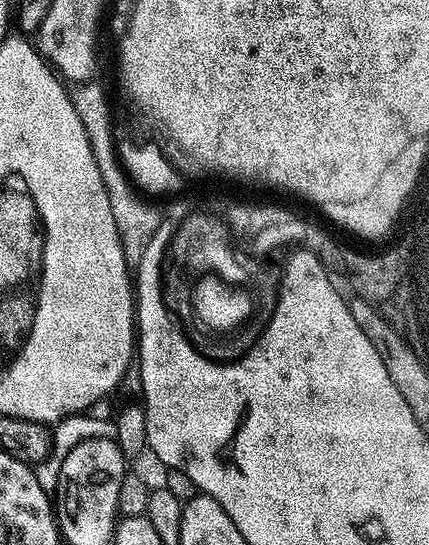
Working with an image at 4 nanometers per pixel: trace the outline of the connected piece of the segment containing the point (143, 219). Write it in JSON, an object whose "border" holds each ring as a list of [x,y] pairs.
{"border":[[[89,81],[75,88],[72,103],[78,109],[78,117],[82,117],[82,125],[86,129],[86,137],[90,141],[90,149],[94,153],[94,161],[98,161],[98,173],[102,173],[102,185],[106,185],[106,193],[110,197],[110,209],[114,212],[114,221],[118,225],[124,256],[129,264],[136,264],[142,257],[146,245],[158,233],[158,225],[162,212],[155,207],[148,195],[141,193],[129,179],[127,172],[121,167],[117,155],[116,143],[113,139],[113,108],[109,105],[108,95],[104,87],[97,81]]]}

